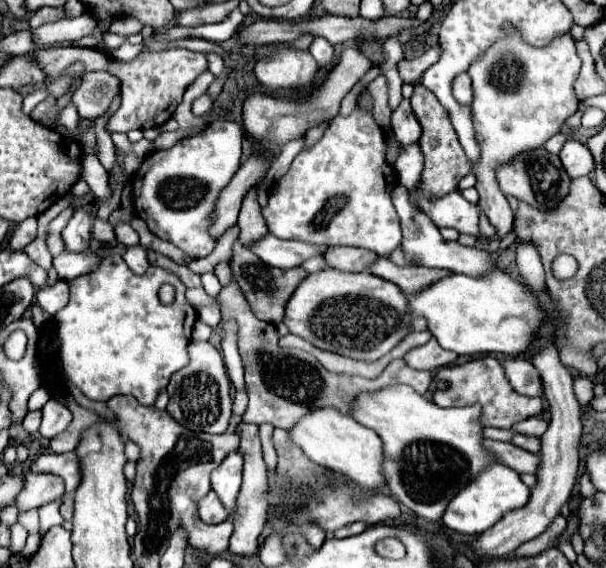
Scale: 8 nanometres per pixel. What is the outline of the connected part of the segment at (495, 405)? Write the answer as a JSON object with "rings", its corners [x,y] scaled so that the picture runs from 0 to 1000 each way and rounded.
{"rings":[[[797,629],[797,632],[777,632],[764,643],[744,643],[721,653],[721,667],[738,674],[734,685],[724,685],[715,699],[715,706],[724,717],[767,717],[781,710],[794,710],[797,717],[797,748],[800,752],[823,752],[840,755],[850,745],[873,738],[880,731],[889,731],[896,724],[896,702],[893,699],[870,699],[856,695],[840,667],[833,667],[833,653],[827,639],[817,629]]]}

